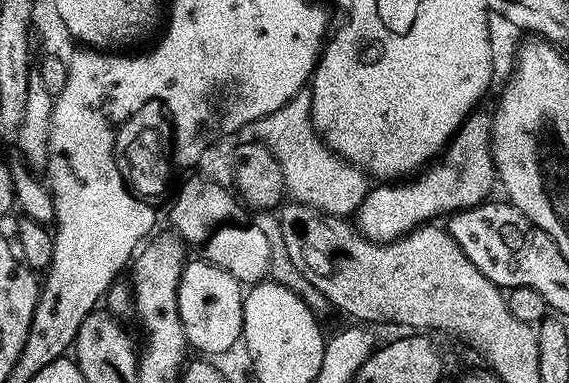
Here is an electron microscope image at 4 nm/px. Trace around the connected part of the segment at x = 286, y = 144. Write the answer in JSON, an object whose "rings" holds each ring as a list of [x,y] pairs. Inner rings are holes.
{"rings":[[[295,94],[278,112],[254,120],[238,131],[244,144],[263,144],[280,161],[284,172],[285,191],[295,201],[313,206],[328,216],[348,216],[360,209],[369,192],[370,178],[361,167],[341,157],[321,138],[312,123],[312,95]]]}

